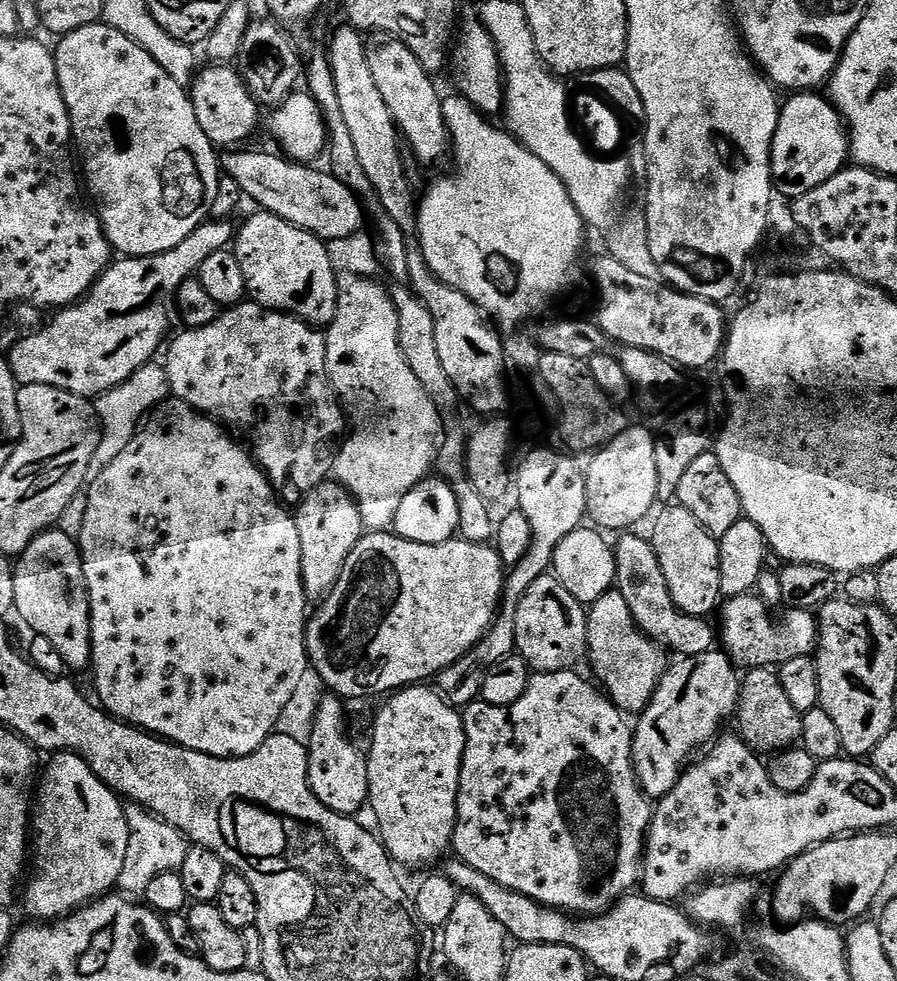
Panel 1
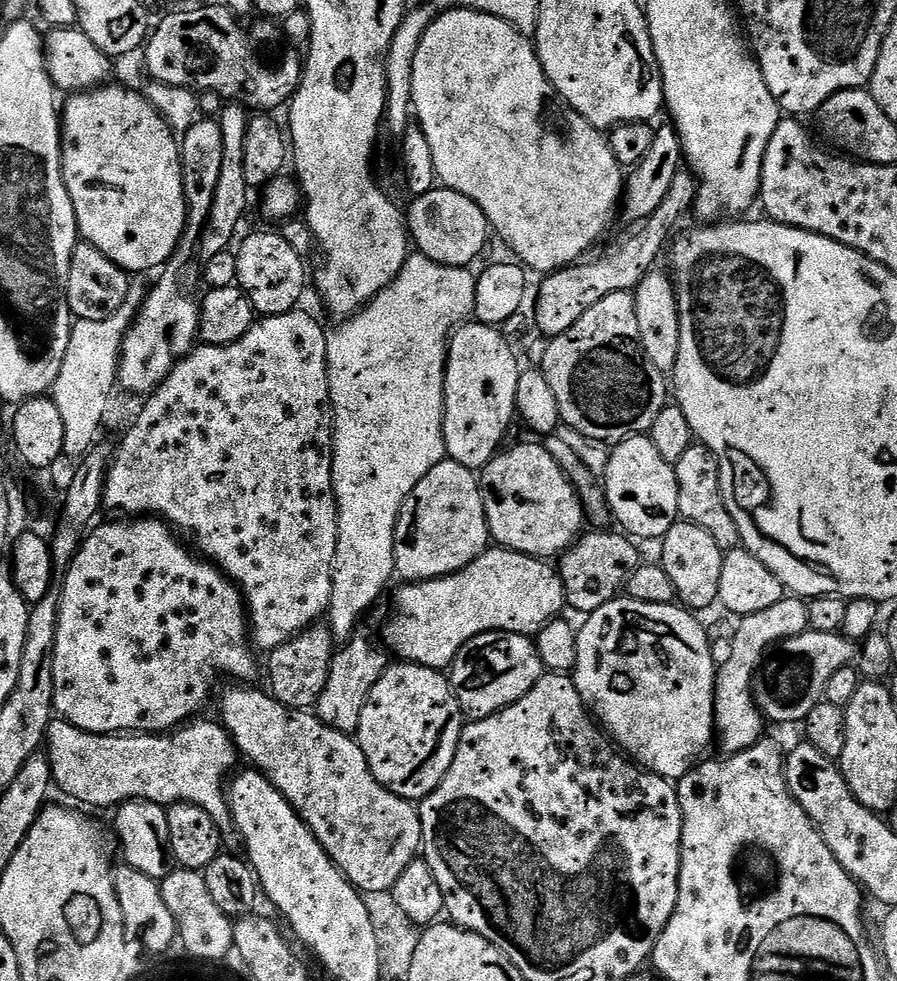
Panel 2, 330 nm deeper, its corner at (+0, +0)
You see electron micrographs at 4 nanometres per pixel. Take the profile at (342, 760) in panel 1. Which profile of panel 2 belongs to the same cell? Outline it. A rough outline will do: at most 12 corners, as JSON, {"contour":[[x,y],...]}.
{"contour":[[366,637],[333,655],[314,709],[322,723],[359,733],[362,706],[390,666]]}

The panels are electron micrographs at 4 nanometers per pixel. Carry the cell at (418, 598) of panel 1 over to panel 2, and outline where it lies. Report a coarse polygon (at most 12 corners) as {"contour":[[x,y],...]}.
{"contour":[[492,546],[401,583],[383,643],[444,670],[483,632],[535,637],[559,571]]}

